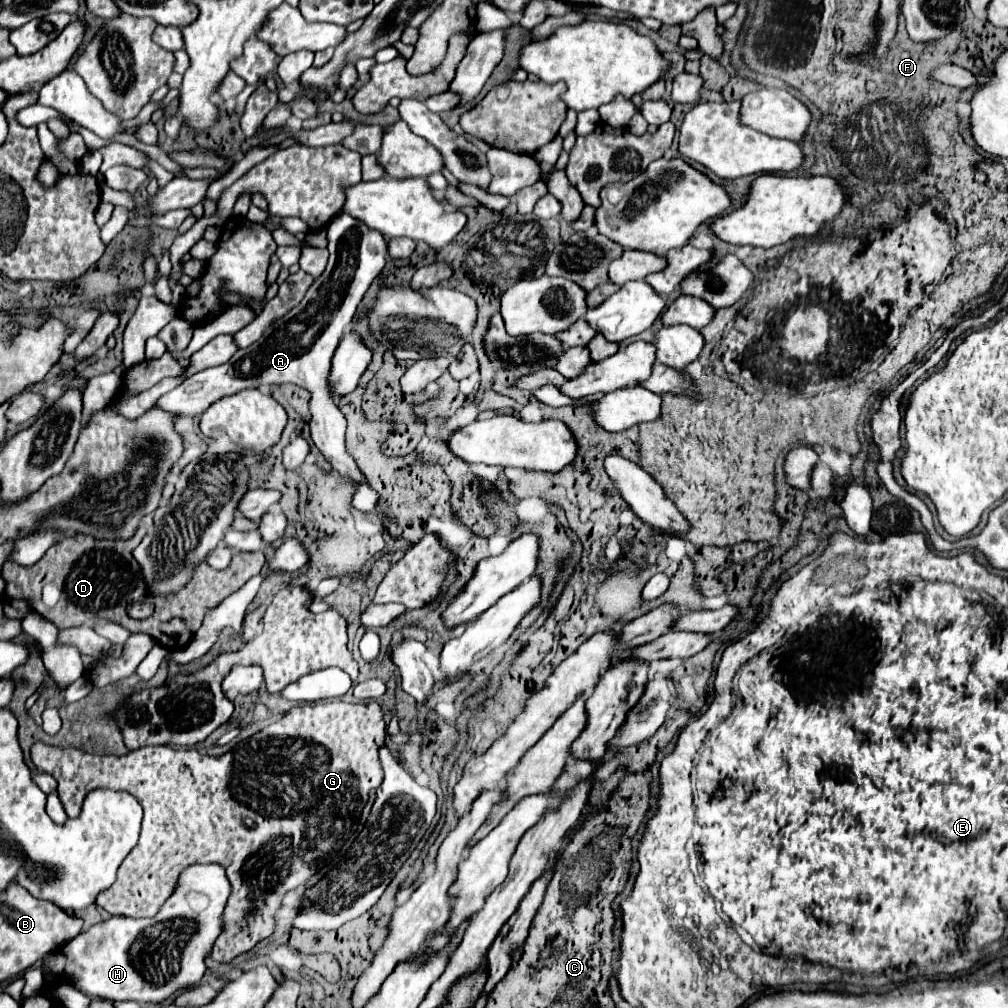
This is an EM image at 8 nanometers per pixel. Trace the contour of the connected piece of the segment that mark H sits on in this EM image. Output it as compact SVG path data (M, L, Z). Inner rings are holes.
M220 865L188 867L156 917L110 917L92 925L62 949L48 953L44 961L52 961L56 981L72 983L94 999L160 1003L200 983L204 959L220 935L220 917L228 895L230 883Z

